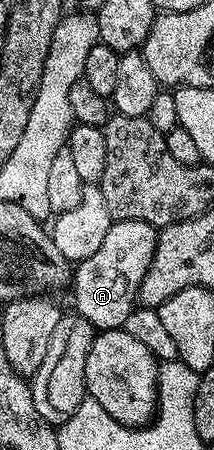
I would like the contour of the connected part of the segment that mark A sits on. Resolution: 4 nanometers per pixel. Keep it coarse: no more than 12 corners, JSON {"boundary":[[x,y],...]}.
{"boundary":[[114,221],[73,268],[73,310],[125,328],[159,228]]}

